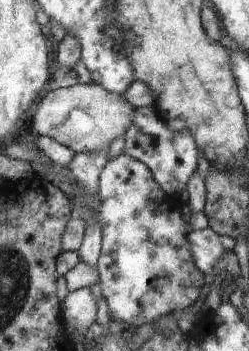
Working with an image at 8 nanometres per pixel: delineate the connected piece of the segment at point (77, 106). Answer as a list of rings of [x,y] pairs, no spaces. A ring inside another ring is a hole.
[[[97,82],[87,84],[76,84],[73,87],[49,90],[37,104],[37,111],[32,116],[30,129],[37,136],[47,136],[61,145],[69,147],[74,153],[96,152],[97,150],[109,149],[111,141],[118,135],[123,135],[130,126],[134,109],[125,99],[124,95],[112,94]]]

